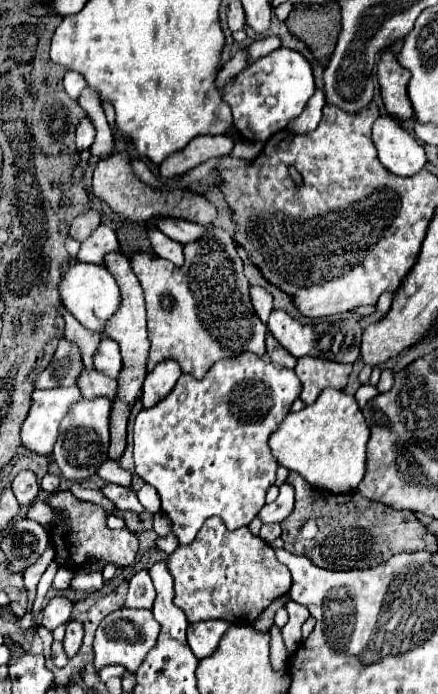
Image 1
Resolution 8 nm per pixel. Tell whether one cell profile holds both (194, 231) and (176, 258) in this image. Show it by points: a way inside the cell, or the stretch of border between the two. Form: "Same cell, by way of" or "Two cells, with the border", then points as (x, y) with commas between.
Two cells, with the border (157, 227), (165, 235), (167, 235), (167, 237), (174, 239), (175, 241), (177, 241), (177, 243), (181, 243), (181, 245), (184, 246)

